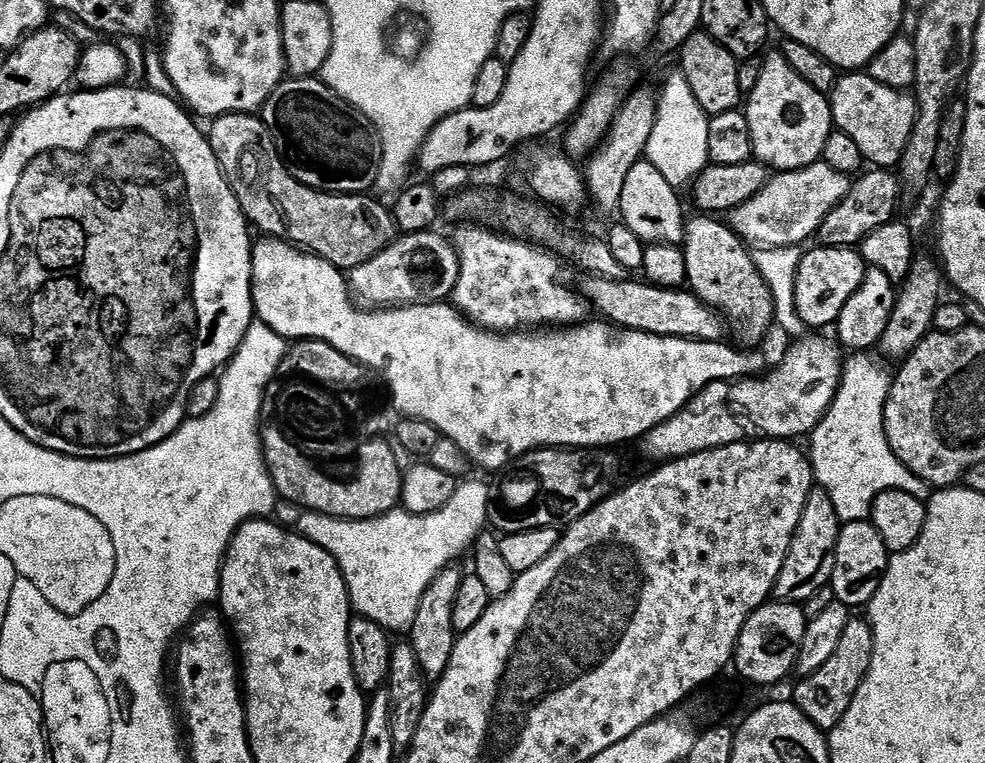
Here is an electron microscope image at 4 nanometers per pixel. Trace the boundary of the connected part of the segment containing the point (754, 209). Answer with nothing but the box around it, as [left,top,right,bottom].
[730,162,853,248]

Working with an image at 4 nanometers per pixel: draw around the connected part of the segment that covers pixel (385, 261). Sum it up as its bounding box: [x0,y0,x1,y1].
[347,230,460,310]

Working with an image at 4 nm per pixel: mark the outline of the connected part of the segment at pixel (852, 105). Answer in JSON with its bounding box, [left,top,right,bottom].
[830,72,918,169]

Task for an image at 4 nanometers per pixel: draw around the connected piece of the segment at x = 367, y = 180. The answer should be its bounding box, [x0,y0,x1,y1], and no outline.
[262,79,384,196]

